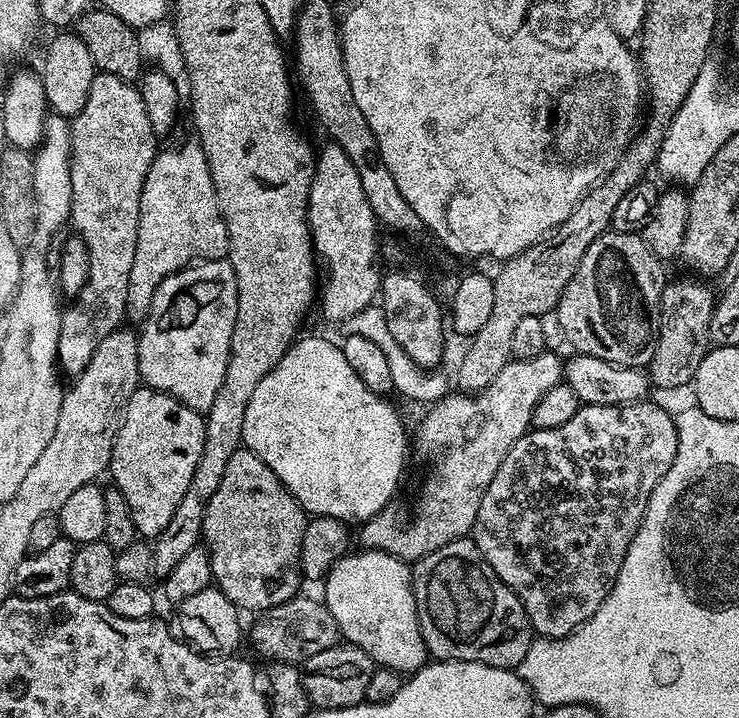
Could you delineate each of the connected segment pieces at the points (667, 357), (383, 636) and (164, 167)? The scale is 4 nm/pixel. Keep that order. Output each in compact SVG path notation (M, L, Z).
M688 278L692 280L669 279L662 290L660 299L660 329L656 335L656 345L652 360L646 365L646 371L651 383L660 388L684 388L687 389L696 377L698 366L702 358L710 351L708 331L710 330L710 314L712 307L716 304L716 296L712 292L711 283L700 278Z
M373 548L359 551L349 551L324 577L324 605L334 614L341 637L366 650L377 666L401 674L417 672L430 657L418 622L409 561Z
M195 143L185 148L161 147L146 174L138 206L138 246L126 302L127 319L143 321L158 286L170 274L202 260L222 260L228 254L226 222L220 213L206 154Z

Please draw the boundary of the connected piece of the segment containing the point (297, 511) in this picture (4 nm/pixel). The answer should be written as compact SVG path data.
M242 446L230 457L226 474L222 474L222 482L218 485L218 490L214 490L210 506L206 506L202 544L210 554L215 587L245 613L263 614L269 608L291 600L301 591L300 555L305 523L304 507L290 494L290 490L286 490L278 474L274 474L274 470L270 470L270 466L266 466L258 454Z

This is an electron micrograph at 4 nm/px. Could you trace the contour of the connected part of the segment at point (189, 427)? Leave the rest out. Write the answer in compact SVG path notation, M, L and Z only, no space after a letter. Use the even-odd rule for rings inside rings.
M147 386L137 388L124 407L110 465L111 483L126 498L137 533L154 538L174 518L174 506L182 502L190 478L202 458L205 417L190 410L170 394Z

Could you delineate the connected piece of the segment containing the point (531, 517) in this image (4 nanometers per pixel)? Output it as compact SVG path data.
M637 402L618 406L586 404L576 411L574 418L570 418L570 422L562 422L562 426L529 430L518 442L514 442L502 466L498 466L498 474L494 474L486 494L482 494L482 506L478 506L478 518L470 533L471 539L476 541L482 558L490 562L490 570L494 570L494 574L498 574L498 578L502 578L502 582L506 582L506 586L510 586L510 590L518 594L532 623L532 631L537 637L557 640L570 634L578 626L582 626L582 622L589 620L594 610L602 606L602 602L606 602L606 594L610 594L618 578L618 570L622 566L626 550L642 522L644 511L650 502L650 494L654 486L658 486L666 470L670 470L674 462L674 454L678 454L678 430L675 415L671 411L668 413L660 404L648 403Z

